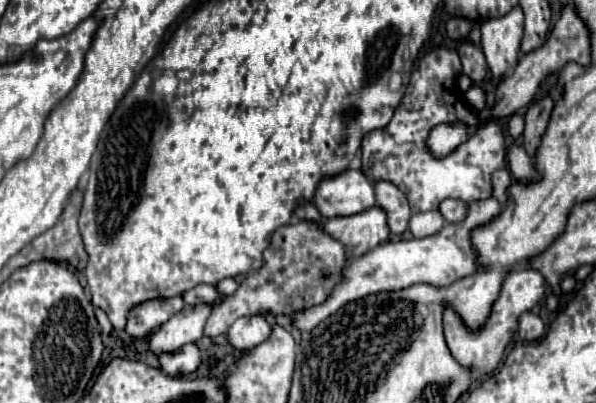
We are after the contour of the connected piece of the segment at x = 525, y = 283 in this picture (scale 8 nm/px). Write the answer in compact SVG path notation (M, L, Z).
M517 268L507 274L503 288L501 288L501 294L493 306L493 312L491 312L487 324L479 332L471 332L469 328L465 328L463 322L459 320L459 316L451 308L447 308L445 318L443 318L443 326L445 326L445 340L447 340L451 354L463 366L469 366L473 370L481 368L481 372L493 372L497 368L497 364L501 362L507 344L511 342L513 334L517 332L519 316L523 312L529 312L537 302L541 302L543 296L545 296L543 274L533 268Z

